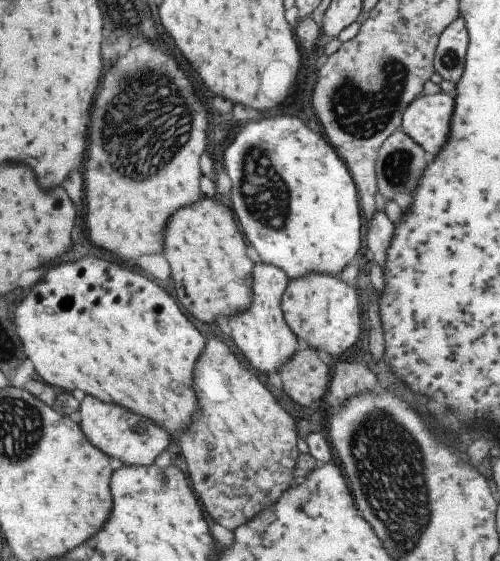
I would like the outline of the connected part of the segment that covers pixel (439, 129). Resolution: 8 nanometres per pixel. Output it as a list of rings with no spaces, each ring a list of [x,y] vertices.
[[[442,92],[438,94],[426,94],[416,98],[404,110],[401,117],[401,124],[398,129],[406,134],[429,158],[434,158],[436,154],[440,154],[440,148],[444,146],[444,142],[448,140],[448,132],[450,132],[450,118],[452,118],[452,108],[454,108],[454,100]]]

